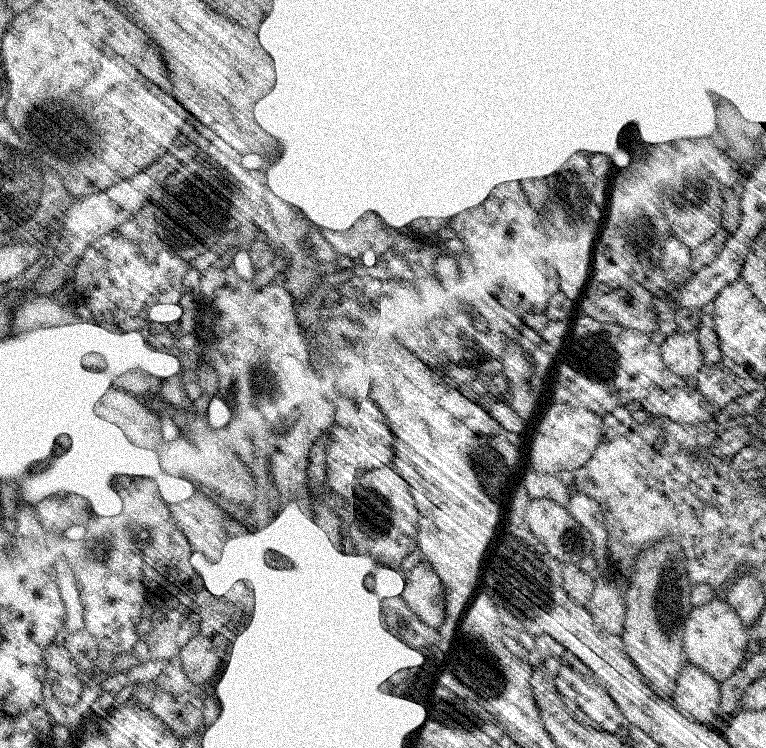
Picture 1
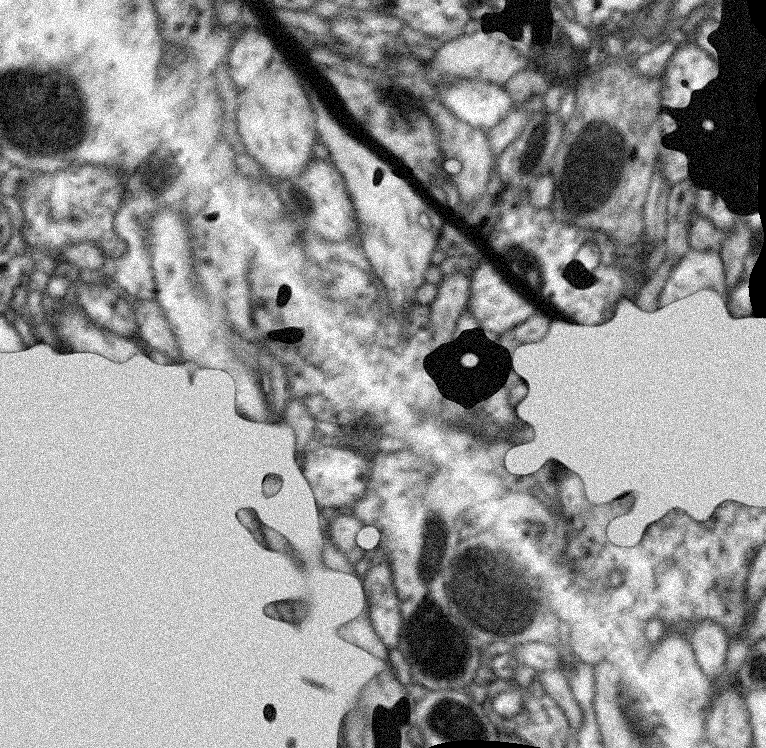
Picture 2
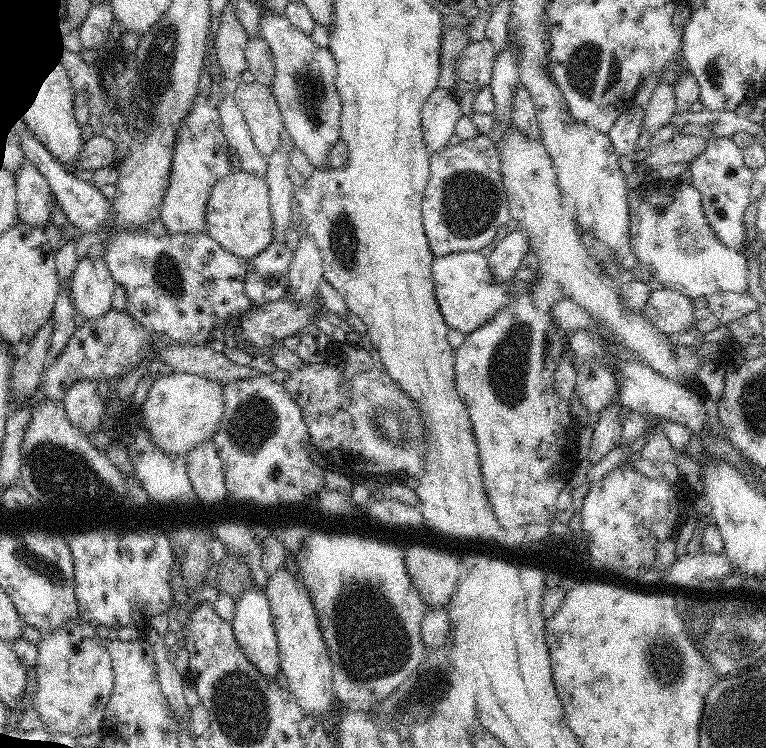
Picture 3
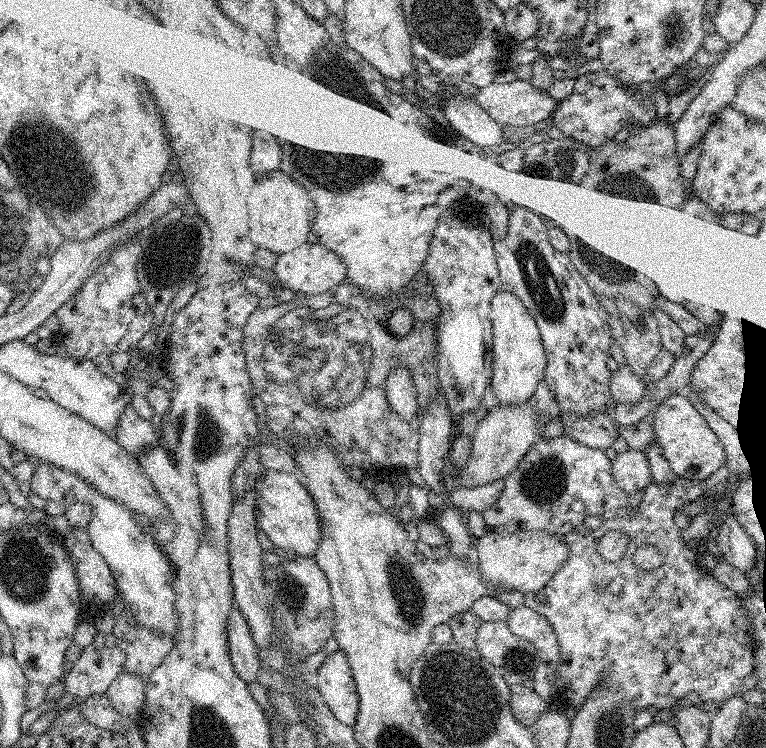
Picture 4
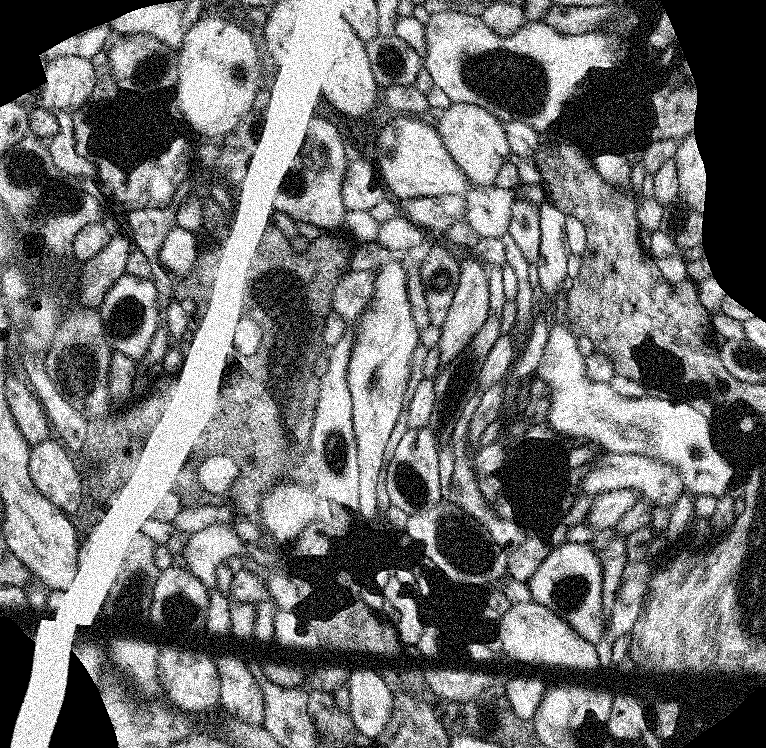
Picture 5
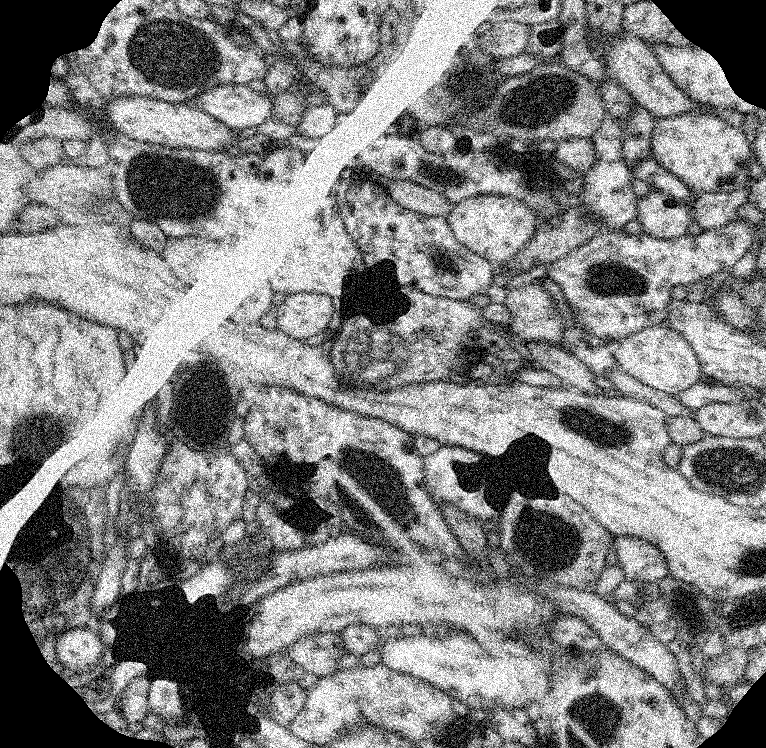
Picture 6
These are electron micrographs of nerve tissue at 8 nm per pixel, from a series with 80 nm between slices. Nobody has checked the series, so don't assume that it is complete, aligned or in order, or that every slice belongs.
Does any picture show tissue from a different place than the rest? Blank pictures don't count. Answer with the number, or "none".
5

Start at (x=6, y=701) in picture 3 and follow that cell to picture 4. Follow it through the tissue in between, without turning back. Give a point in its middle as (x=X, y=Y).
(x=735, y=14)

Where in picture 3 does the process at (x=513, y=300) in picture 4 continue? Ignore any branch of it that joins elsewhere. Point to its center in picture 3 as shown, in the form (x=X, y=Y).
(x=181, y=410)

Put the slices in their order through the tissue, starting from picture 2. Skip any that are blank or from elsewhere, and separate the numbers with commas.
2, 4, 1, 6, 3

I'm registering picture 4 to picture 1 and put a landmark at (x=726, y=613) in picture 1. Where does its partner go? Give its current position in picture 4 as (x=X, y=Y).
(x=673, y=730)

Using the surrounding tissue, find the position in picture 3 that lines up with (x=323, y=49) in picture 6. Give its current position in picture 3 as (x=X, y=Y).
(x=156, y=571)

